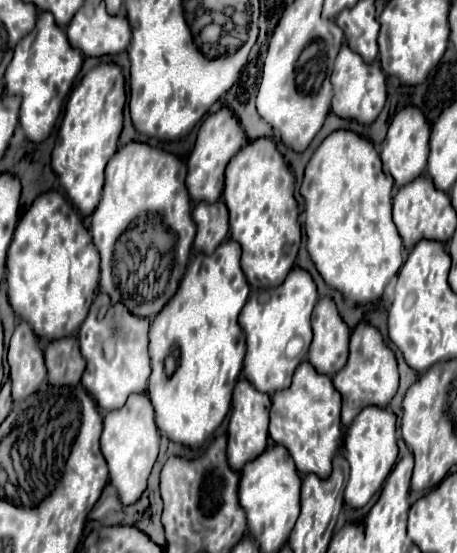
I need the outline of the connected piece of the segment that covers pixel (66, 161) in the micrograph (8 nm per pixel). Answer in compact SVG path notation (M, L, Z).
M104 63L88 71L68 97L56 147L52 151L52 169L58 175L60 185L64 187L70 203L82 215L92 215L100 203L104 187L104 169L118 149L118 137L124 121L124 103L124 75L122 69L112 63Z

